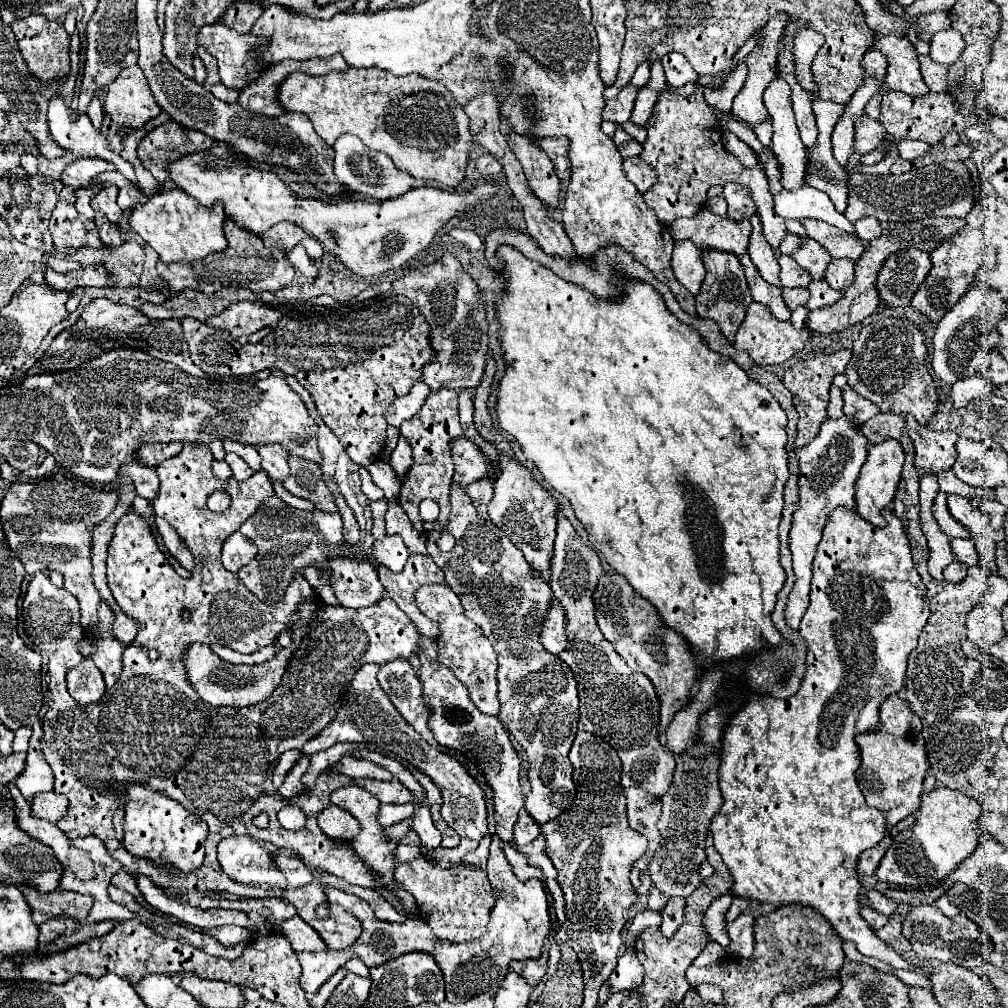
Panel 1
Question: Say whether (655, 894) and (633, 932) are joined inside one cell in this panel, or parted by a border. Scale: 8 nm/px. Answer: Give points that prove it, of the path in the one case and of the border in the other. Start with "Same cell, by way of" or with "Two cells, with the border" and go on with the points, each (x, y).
Two cells, with the border (647, 909), (651, 910), (652, 912), (657, 912), (661, 914)

